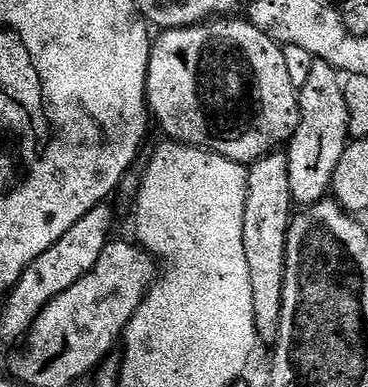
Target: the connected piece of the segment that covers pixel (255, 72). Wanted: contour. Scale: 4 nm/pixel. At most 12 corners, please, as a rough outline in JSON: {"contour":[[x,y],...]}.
{"contour":[[252,22],[156,35],[164,137],[252,164],[301,119],[283,49]]}

